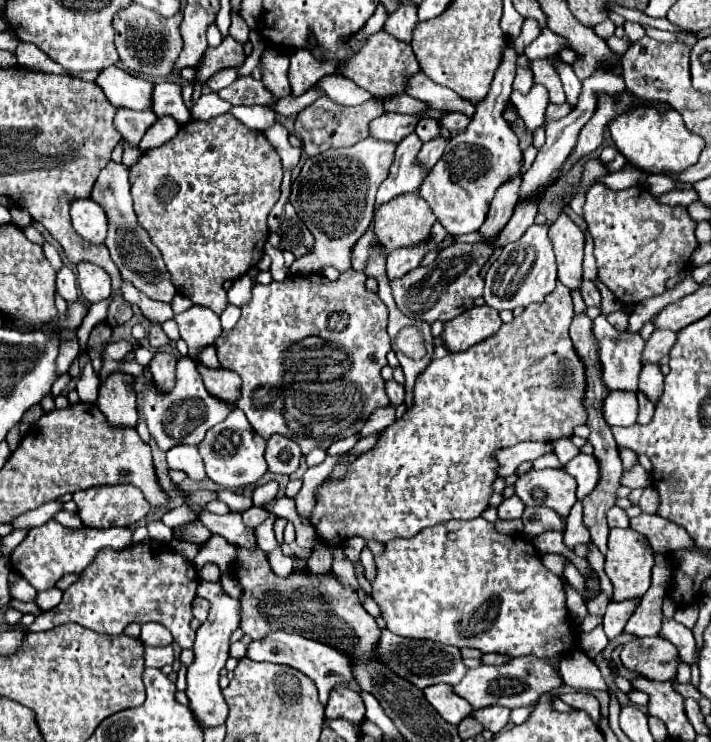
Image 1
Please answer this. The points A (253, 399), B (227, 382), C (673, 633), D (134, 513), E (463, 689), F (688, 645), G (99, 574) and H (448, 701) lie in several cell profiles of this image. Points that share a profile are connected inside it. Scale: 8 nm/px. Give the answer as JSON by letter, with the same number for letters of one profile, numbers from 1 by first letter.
{"A":1,"B":2,"C":3,"D":4,"E":5,"F":3,"G":6,"H":7}

